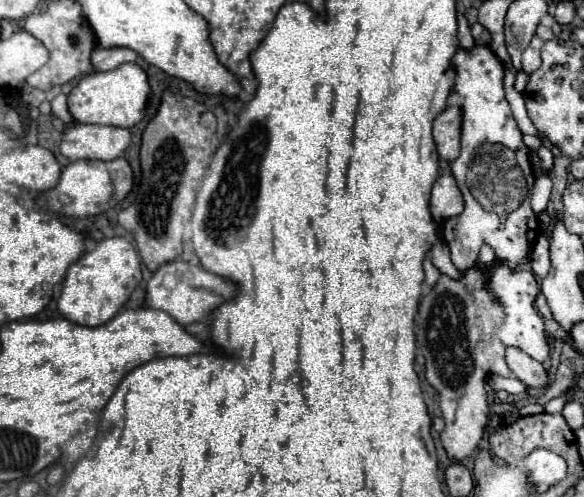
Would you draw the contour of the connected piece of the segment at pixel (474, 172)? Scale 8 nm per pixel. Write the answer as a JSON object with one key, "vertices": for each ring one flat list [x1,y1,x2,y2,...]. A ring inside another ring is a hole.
{"vertices":[[475,45,471,51,465,51,461,47,451,59,451,67,455,71,453,91,463,97,461,155,451,163,451,171,465,197,465,211,443,223,443,239,451,249,453,265,461,273,467,271,469,267,477,265,477,255,479,255,479,249,483,243,493,247,495,257,497,257,495,263,507,263,511,269,517,269,519,265,523,265,527,261,529,251,539,237,539,219,529,205,529,193,535,183,531,155,529,155,527,145,523,143,523,135,513,119,507,99,505,99,505,89,503,89,505,67,501,63,501,59,493,53,493,49,487,45]]}

